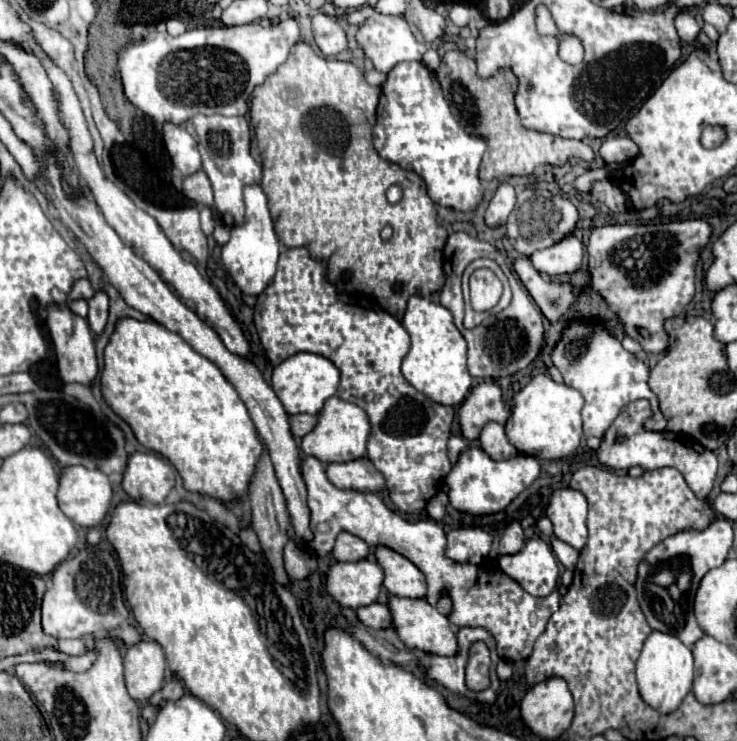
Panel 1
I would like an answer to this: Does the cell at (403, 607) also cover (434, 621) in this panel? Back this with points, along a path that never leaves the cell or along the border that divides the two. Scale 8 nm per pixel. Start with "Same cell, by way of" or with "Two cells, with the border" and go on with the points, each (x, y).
Same cell, by way of (415, 616)

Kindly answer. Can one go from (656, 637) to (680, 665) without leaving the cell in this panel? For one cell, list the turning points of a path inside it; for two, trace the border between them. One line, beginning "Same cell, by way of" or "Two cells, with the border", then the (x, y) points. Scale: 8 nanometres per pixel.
Same cell, by way of (669, 666)

